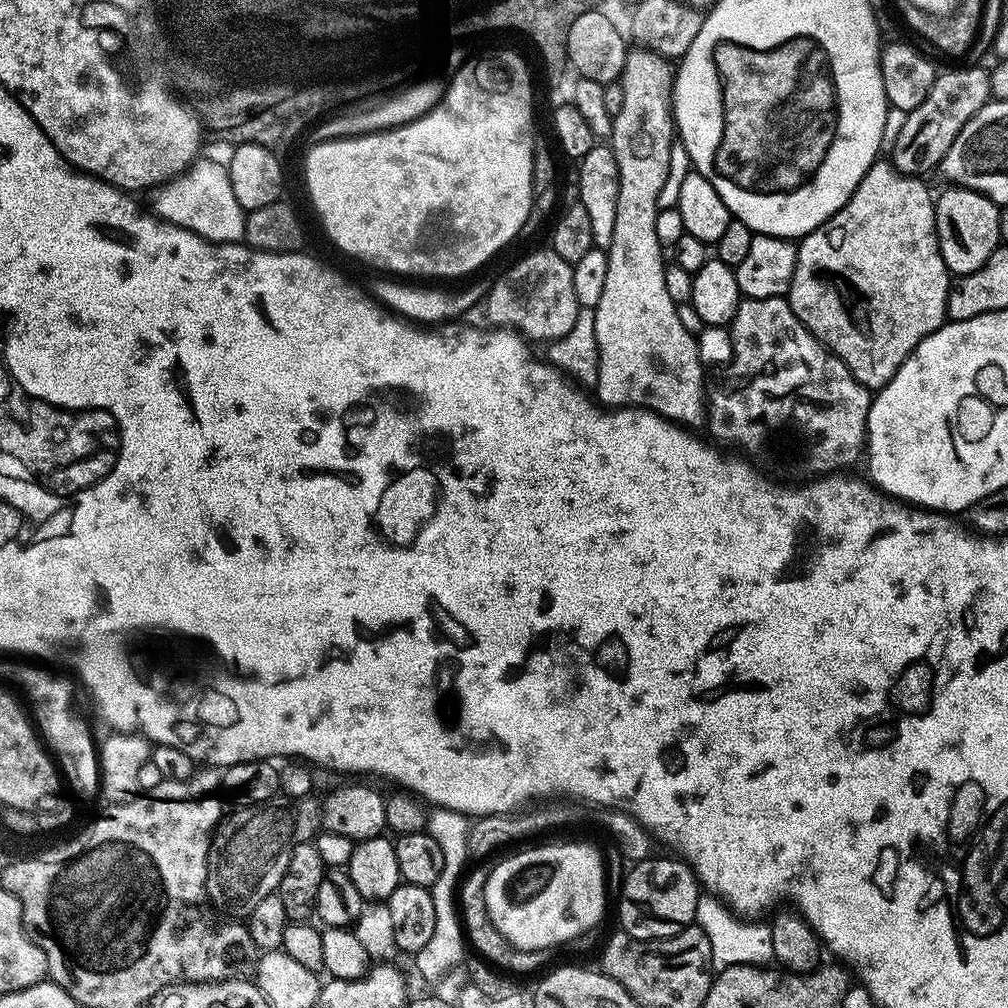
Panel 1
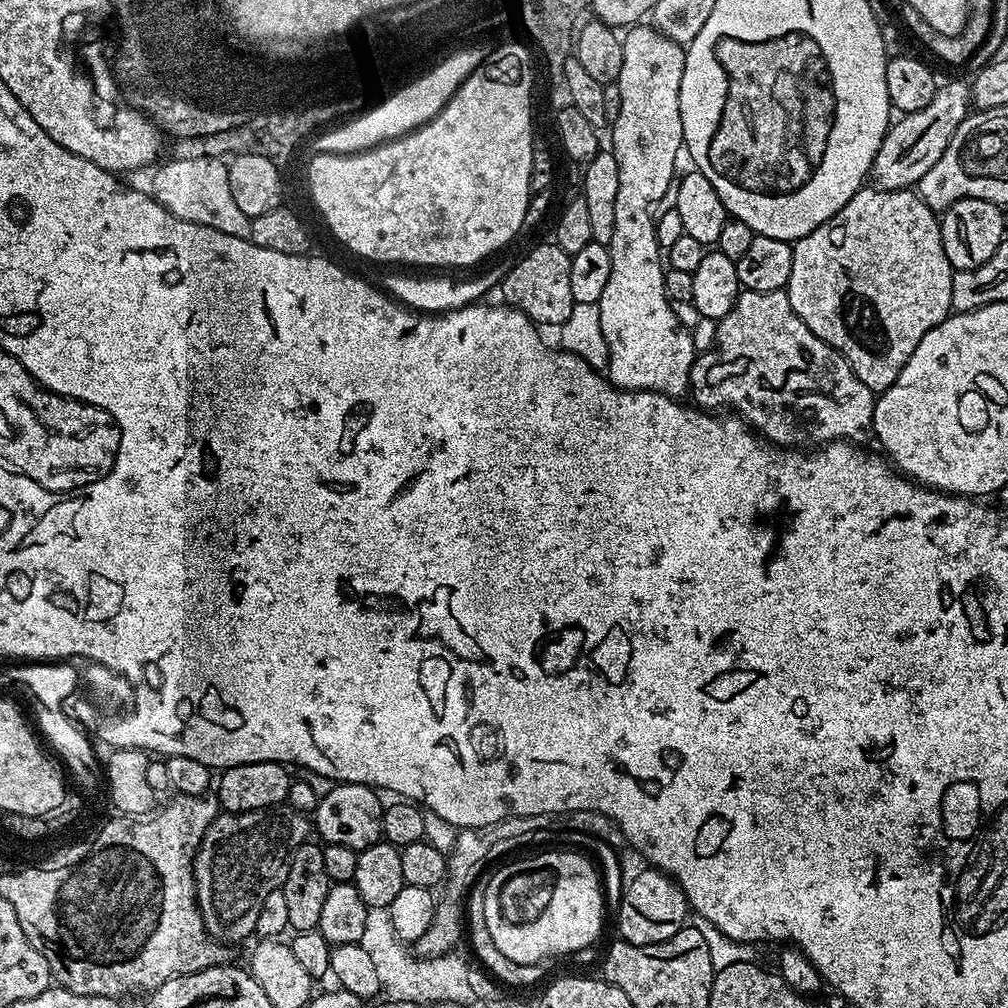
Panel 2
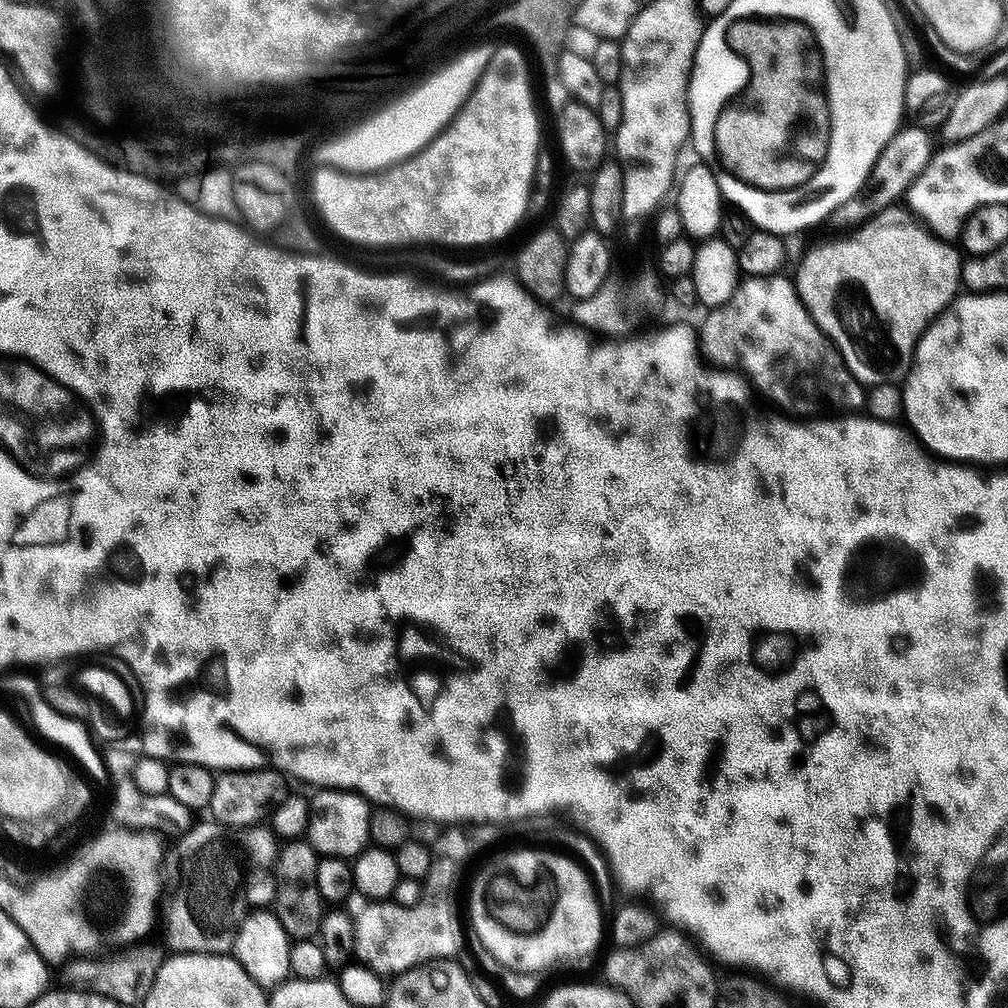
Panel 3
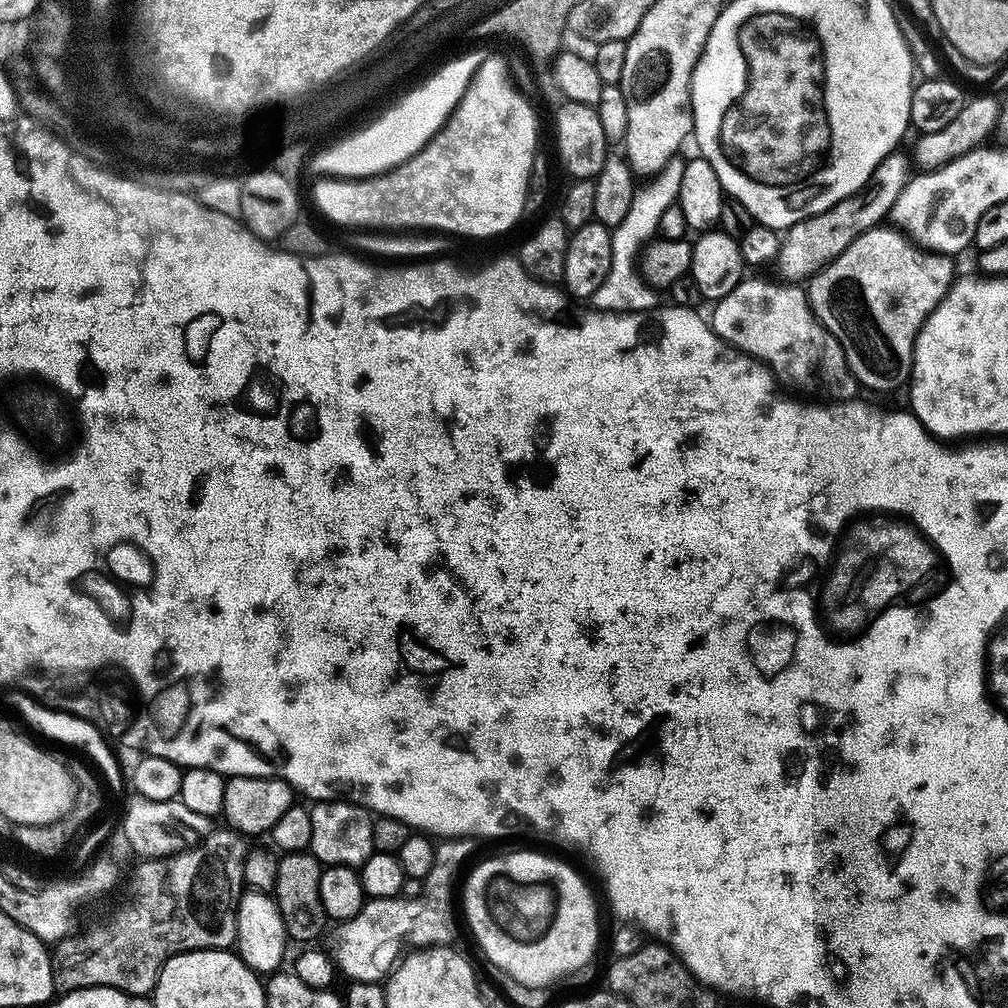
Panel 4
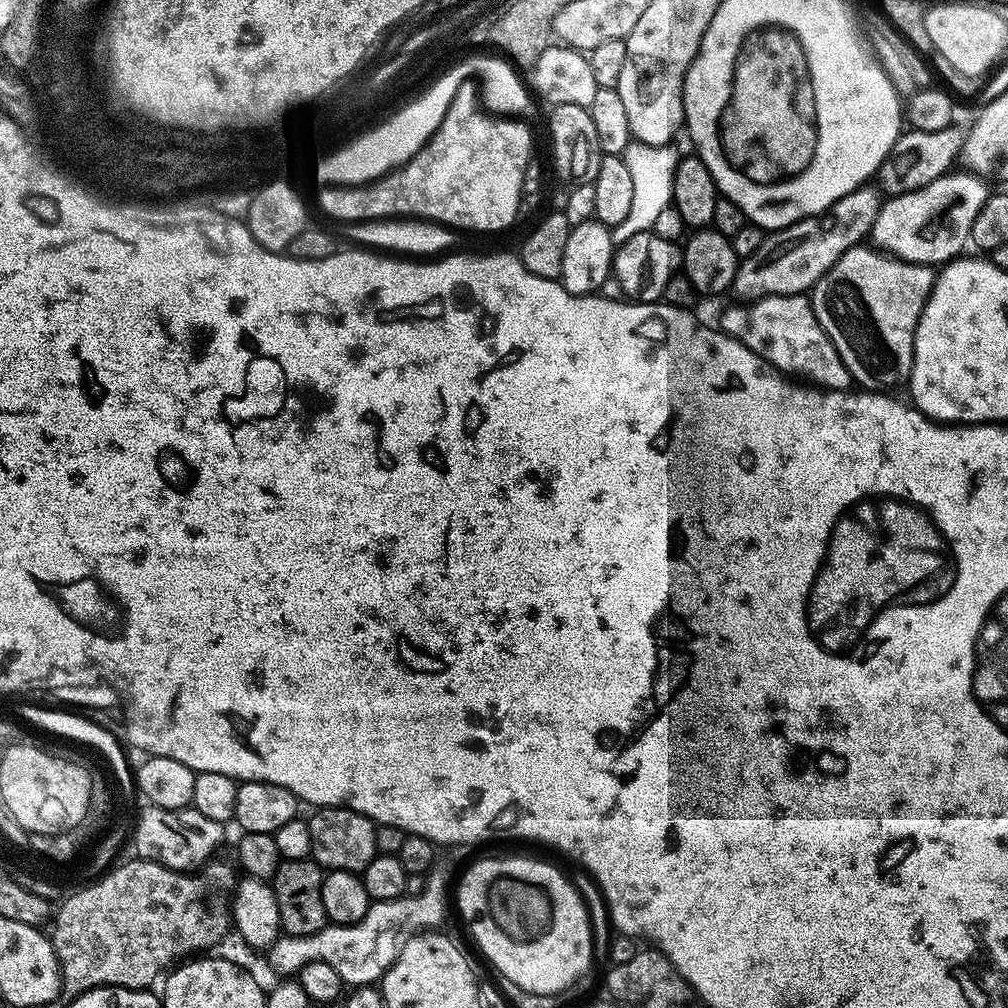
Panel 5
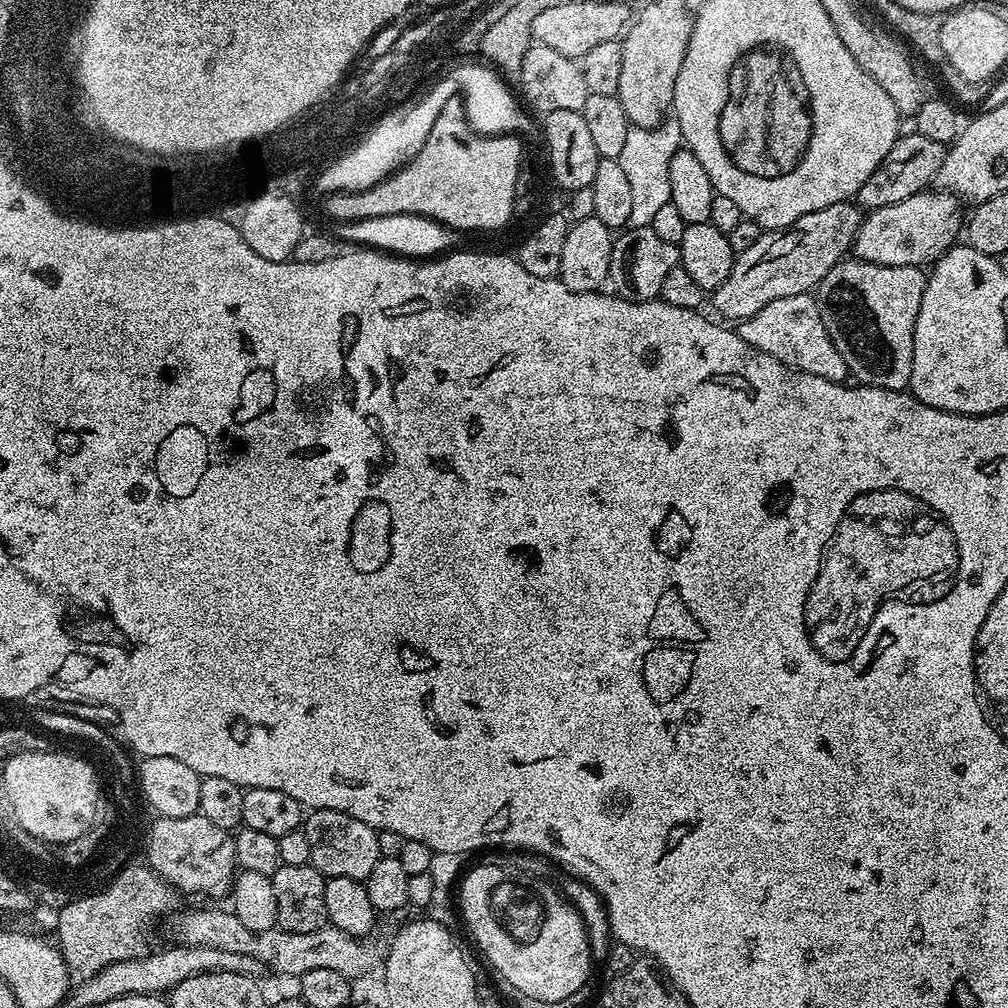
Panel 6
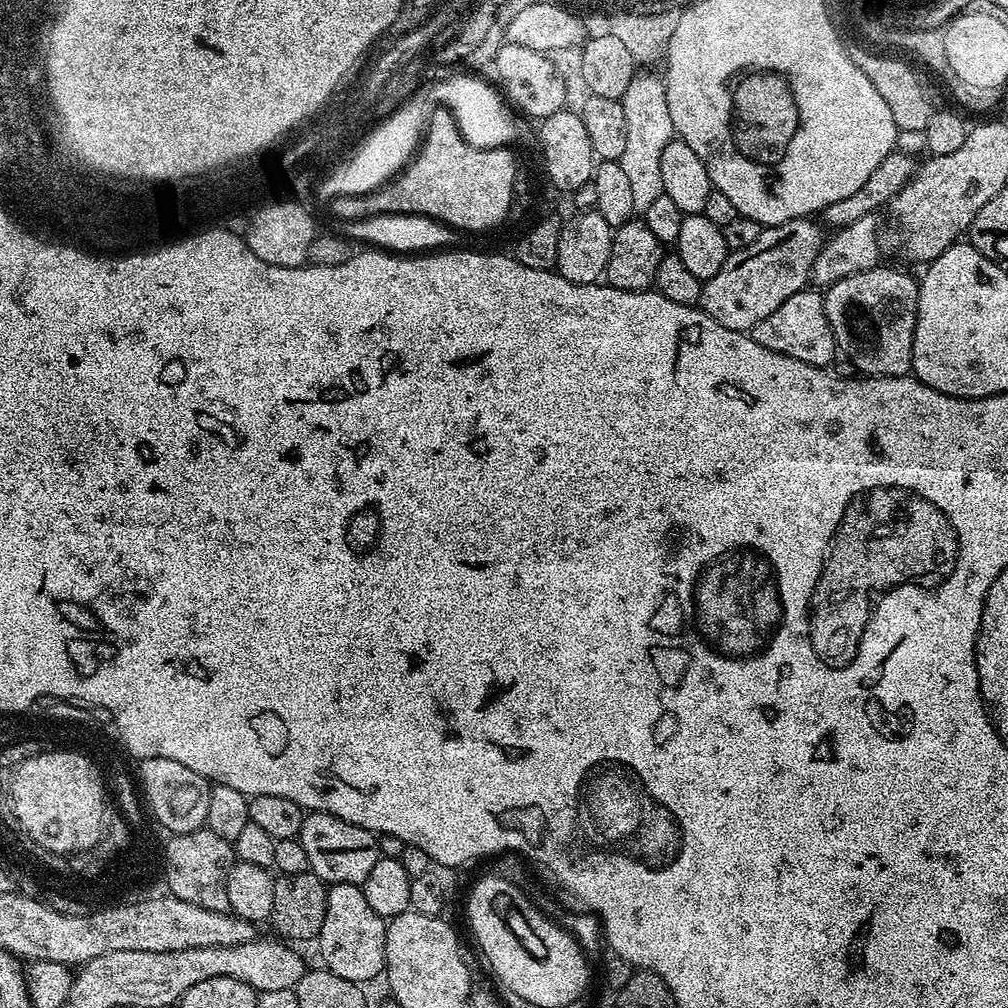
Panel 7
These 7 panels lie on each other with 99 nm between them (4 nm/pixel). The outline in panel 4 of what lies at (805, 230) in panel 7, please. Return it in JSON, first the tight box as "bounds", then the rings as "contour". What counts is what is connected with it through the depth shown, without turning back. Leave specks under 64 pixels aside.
{"bounds":[774,150,914,282],"contour":[[[903,150],[891,152],[854,194],[787,229],[783,233],[780,252],[774,261],[775,267],[780,267],[780,272],[784,275],[781,277],[788,282],[807,281],[824,265],[838,258],[838,254],[842,254],[842,250],[846,250],[846,246],[850,246],[850,242],[854,242],[857,236],[883,225],[889,219],[894,202],[898,202],[898,194],[902,194],[913,175],[914,164],[909,153]]]}

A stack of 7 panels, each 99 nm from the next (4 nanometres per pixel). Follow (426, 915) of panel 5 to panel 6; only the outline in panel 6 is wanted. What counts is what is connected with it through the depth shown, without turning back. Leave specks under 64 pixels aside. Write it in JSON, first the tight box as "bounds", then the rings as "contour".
{"bounds":[166,907,376,978],"contour":[[[227,907],[224,908],[188,908],[185,912],[180,912],[181,910],[176,910],[171,913],[167,917],[166,923],[168,923],[168,932],[173,936],[175,943],[180,946],[210,946],[210,950],[222,950],[223,952],[229,952],[230,954],[246,954],[250,958],[254,958],[259,961],[262,966],[268,967],[277,972],[280,976],[292,976],[292,978],[298,978],[302,974],[306,974],[306,970],[338,970],[338,974],[342,974],[343,976],[347,976],[349,978],[355,978],[355,976],[360,976],[364,971],[367,970],[368,967],[371,966],[372,963],[376,960],[376,952],[371,948],[370,945],[364,944],[365,942],[361,937],[351,936],[350,934],[346,934],[342,930],[338,930],[334,927],[326,927],[322,930],[313,930],[310,934],[290,934],[286,930],[282,930],[281,928],[275,927],[270,930],[262,930],[261,932],[255,932],[254,930],[250,930],[247,928],[241,920],[236,917],[236,913],[229,910]]]}

